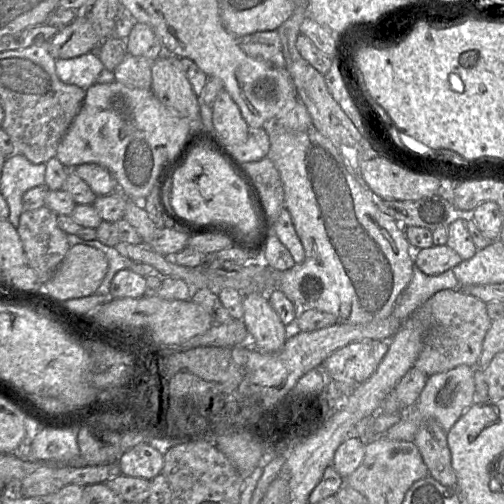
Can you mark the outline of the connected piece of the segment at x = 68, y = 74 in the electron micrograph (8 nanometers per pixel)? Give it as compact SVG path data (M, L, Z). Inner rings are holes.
M92 51L70 59L56 59L55 70L65 84L76 85L84 90L96 83L104 65Z

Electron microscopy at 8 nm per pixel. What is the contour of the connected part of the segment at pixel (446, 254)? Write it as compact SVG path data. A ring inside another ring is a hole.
M446 244L433 245L415 251L415 265L426 275L434 276L452 269L462 261L457 252Z

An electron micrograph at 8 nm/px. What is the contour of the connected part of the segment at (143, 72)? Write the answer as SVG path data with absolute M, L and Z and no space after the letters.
M127 53L113 74L116 81L128 87L151 89L151 65L149 59Z

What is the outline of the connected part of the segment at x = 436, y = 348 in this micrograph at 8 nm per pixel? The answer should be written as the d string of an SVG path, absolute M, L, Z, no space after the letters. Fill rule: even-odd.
M457 288L437 292L424 303L424 306L431 313L431 324L414 367L428 377L459 365L475 367L492 322L487 314L486 303Z

